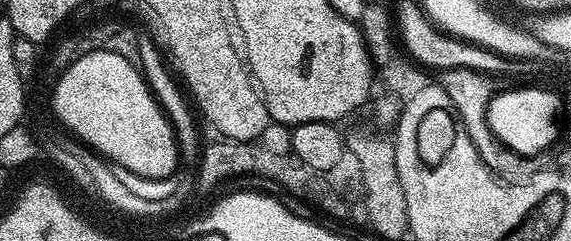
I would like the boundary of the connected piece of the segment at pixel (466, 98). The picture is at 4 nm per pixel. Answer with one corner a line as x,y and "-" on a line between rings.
450,68
441,70
438,75
438,82
444,88
444,92
454,101
456,117
461,125
466,129
470,141
474,141
474,149
478,149
478,157
497,179
501,181
524,181
535,176
537,171
545,170
545,156
543,154
520,155
506,146
492,131
488,124
489,100
494,95
492,89
493,81
485,72
472,71
466,68

